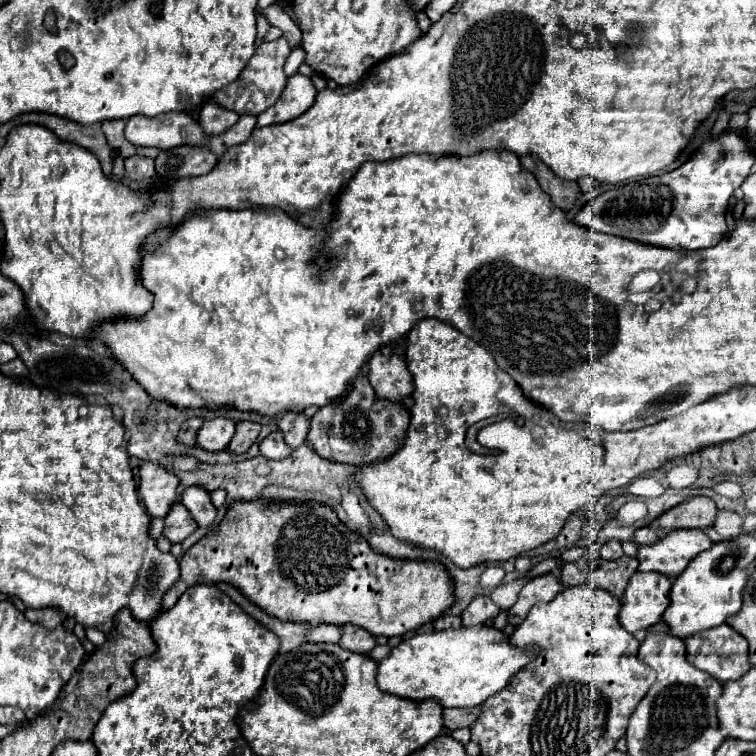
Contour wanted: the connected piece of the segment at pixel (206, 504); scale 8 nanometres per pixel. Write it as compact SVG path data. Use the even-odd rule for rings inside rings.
M190 486L182 492L182 500L180 500L186 510L190 512L190 516L194 518L194 522L198 526L210 526L216 518L216 508L210 502L210 496L204 488L200 486Z

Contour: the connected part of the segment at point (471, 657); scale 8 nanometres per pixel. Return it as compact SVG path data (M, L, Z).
M492 626L426 632L402 640L378 662L376 684L380 690L398 698L438 700L444 708L472 708L500 692L512 674L524 668L534 656L536 650L520 652Z

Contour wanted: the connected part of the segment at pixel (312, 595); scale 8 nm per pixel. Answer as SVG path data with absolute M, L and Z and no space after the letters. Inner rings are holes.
M236 500L230 504L218 530L200 538L180 560L180 578L164 594L164 610L172 608L186 588L196 584L228 582L270 616L302 624L354 624L374 636L400 636L442 616L454 598L454 580L440 562L406 560L372 550L368 540L350 530L336 512L322 502L268 502Z

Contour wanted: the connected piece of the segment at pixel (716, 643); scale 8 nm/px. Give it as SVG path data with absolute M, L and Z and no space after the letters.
M722 624L720 628L712 628L712 632L698 632L696 636L686 638L684 644L686 644L688 660L698 670L708 672L710 676L714 676L720 682L738 680L750 670L750 664L748 664L748 642L736 630L732 630L728 624Z

